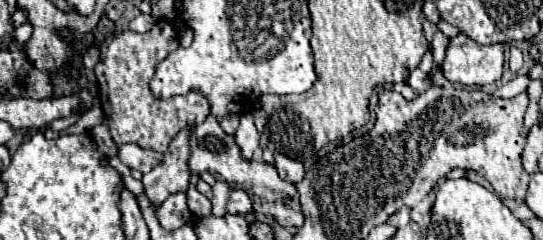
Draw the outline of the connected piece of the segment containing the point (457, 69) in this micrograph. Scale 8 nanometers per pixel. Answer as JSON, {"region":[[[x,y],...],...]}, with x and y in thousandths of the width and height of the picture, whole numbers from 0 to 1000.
{"region":[[[849,138],[831,163],[812,296],[831,346],[904,354],[926,304],[926,188],[878,188]]]}

